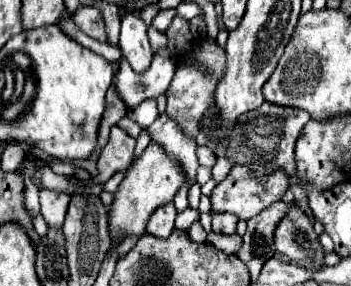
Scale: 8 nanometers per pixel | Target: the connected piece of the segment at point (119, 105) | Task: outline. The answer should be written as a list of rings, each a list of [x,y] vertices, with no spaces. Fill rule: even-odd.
[[[113,79],[113,85],[111,85],[109,91],[107,91],[107,109],[105,109],[103,123],[101,123],[101,129],[99,129],[99,141],[97,141],[97,149],[95,149],[95,153],[93,153],[93,159],[97,159],[101,147],[107,143],[107,139],[109,139],[109,129],[111,129],[121,117],[125,117],[125,113],[127,113],[127,105],[123,103],[121,95],[117,93],[115,79]]]

